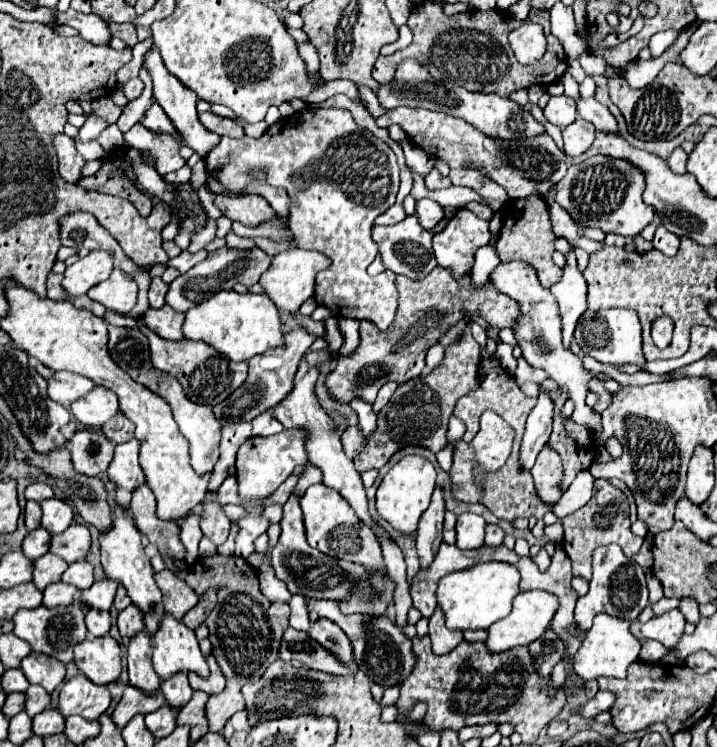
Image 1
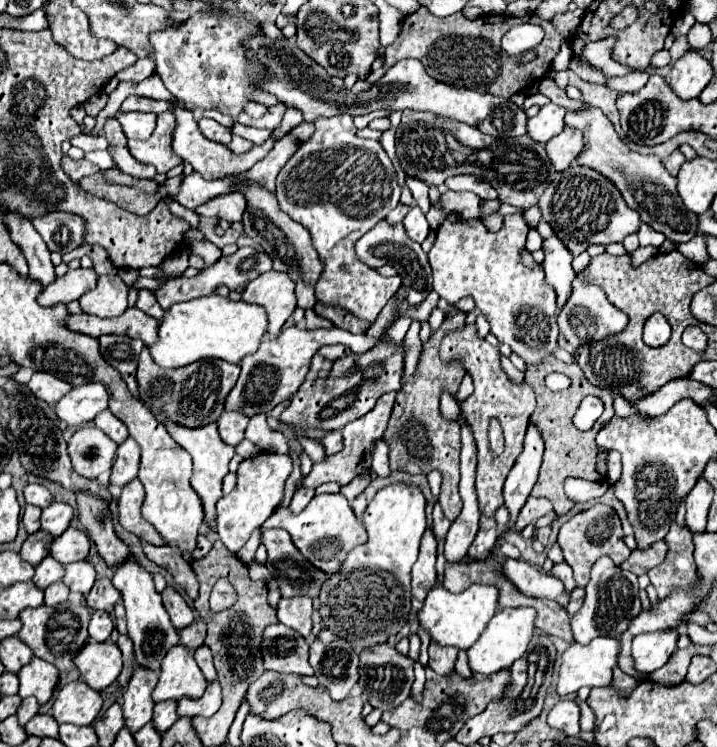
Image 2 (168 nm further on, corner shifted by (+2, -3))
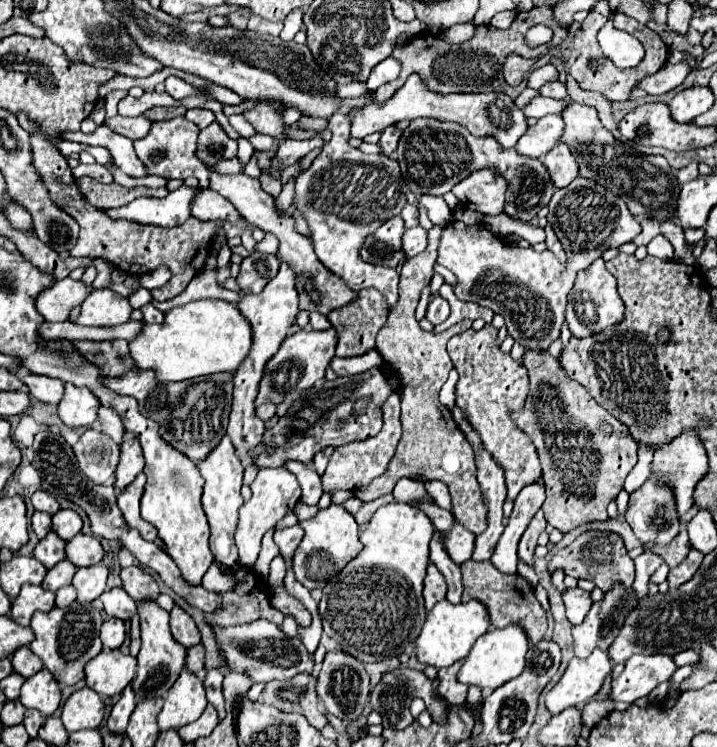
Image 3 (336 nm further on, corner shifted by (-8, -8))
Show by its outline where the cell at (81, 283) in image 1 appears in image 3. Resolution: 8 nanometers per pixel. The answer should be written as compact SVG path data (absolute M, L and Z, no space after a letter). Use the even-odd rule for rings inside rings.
M65 277L41 291L35 299L35 307L45 321L67 321L73 307L81 305L89 295L89 287L83 281Z

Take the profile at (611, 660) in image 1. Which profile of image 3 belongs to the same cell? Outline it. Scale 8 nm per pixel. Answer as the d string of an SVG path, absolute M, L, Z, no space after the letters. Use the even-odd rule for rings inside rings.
M597 649L587 659L573 657L559 683L545 695L545 709L551 715L565 711L567 707L585 705L603 685L603 679L611 673L611 661L605 651Z

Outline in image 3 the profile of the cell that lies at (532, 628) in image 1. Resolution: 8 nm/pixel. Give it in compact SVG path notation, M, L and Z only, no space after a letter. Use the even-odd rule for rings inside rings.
M509 625L505 629L489 629L483 637L479 637L479 641L475 641L471 653L463 659L457 679L463 685L475 685L483 691L493 691L517 677L525 669L527 651L529 639L523 633L523 629L519 629L519 625Z

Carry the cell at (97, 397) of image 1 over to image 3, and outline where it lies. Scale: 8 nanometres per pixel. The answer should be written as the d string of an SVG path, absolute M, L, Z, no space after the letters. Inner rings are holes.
M65 383L65 393L57 405L57 411L59 419L67 427L93 427L93 423L97 421L99 405L99 399L95 399L95 395L87 387L75 387L73 383Z

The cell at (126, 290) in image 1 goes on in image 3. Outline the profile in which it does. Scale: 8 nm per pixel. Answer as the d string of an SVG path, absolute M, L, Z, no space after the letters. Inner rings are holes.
M93 289L89 297L81 305L81 313L75 319L77 325L119 325L129 321L131 305L127 297L111 291L111 289Z

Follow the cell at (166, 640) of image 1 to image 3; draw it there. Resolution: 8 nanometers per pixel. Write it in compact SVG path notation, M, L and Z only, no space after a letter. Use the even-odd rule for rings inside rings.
M185 669L165 697L165 705L159 713L159 729L177 731L183 725L197 721L205 707L207 701L203 693L203 681Z

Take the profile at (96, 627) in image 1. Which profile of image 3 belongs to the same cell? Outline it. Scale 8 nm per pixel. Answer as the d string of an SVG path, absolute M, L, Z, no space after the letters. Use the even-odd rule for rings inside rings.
M107 617L101 627L101 641L105 649L119 649L125 641L125 623L121 619Z

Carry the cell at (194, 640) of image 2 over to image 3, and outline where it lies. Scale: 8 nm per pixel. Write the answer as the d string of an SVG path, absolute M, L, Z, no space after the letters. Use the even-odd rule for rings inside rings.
M199 643L199 645L195 645L195 649L191 649L191 651L187 651L187 661L185 661L185 665L187 665L187 669L191 671L191 673L201 673L201 669L203 669L203 653L205 653L205 649L203 649L203 645Z

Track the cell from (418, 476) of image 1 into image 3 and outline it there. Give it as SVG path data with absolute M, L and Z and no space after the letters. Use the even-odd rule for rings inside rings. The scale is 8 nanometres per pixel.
M389 503L373 515L365 531L361 533L363 551L337 575L333 575L323 587L323 597L319 603L319 617L323 631L335 639L349 655L359 657L363 663L377 663L381 659L399 657L419 635L425 623L425 605L423 605L423 579L429 565L429 543L433 539L431 519L411 507L409 503Z

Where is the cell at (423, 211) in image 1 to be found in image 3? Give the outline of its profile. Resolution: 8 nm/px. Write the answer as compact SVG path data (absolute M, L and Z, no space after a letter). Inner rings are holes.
M419 225L413 229L407 229L401 237L401 251L405 253L407 259L419 255L427 247L427 231L421 229Z

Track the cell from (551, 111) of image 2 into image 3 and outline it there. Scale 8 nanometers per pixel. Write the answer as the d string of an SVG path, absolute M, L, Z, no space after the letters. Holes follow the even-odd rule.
M545 115L537 121L537 125L525 131L525 135L517 141L515 149L519 155L543 159L547 151L557 145L559 133L563 133L563 119L559 115Z

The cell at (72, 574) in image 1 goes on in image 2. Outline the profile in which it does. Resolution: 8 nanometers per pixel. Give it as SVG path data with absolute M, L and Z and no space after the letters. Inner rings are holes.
M73 562L65 566L65 576L63 582L69 586L71 592L81 592L87 594L93 588L95 582L95 570L91 562Z

